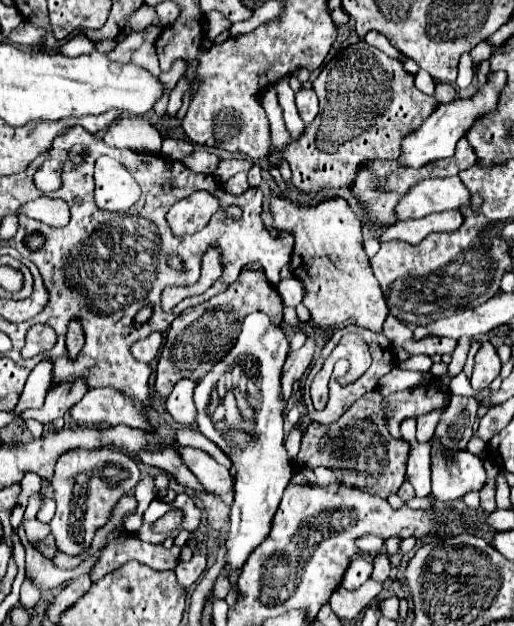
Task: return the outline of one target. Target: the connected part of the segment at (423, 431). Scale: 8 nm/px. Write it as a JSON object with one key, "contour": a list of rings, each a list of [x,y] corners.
{"contour":[[[434,410],[430,414],[424,414],[416,420],[416,442],[428,442],[434,436],[434,428],[438,424],[442,410]]]}

